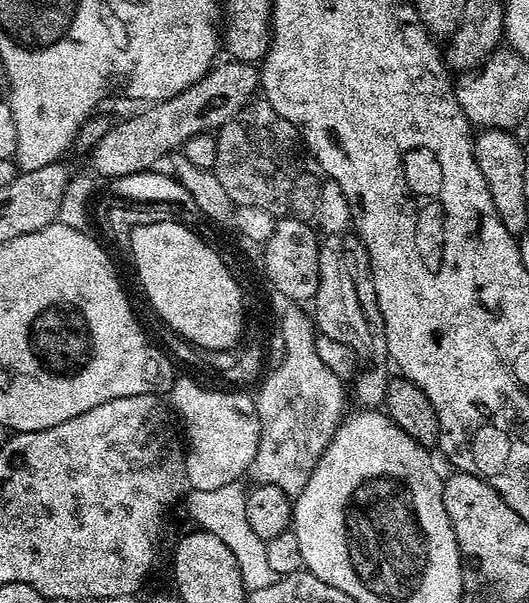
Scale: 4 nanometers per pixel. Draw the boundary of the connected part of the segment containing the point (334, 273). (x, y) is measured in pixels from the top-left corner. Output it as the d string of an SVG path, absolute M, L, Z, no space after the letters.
M325 235L321 239L318 254L318 290L314 307L314 323L319 335L329 336L350 346L357 357L364 359L365 356L366 359L373 360L373 364L364 373L361 371L355 377L354 385L356 384L356 400L360 403L357 405L361 409L379 409L388 389L390 357L388 343L384 337L382 310L378 310L368 251L360 241L359 235Z

